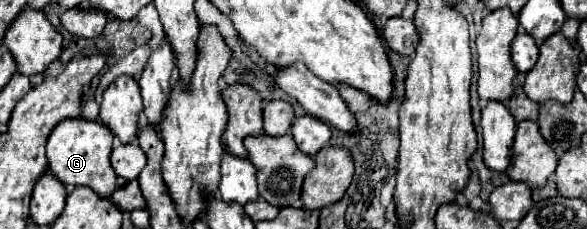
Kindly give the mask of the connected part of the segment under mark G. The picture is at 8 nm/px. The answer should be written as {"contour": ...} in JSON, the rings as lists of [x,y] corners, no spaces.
{"contour":[[[65,119],[53,129],[47,141],[49,171],[63,185],[85,185],[93,189],[99,197],[109,197],[117,185],[117,175],[113,175],[113,167],[109,163],[111,149],[113,133],[105,129],[105,125],[87,119]]]}

